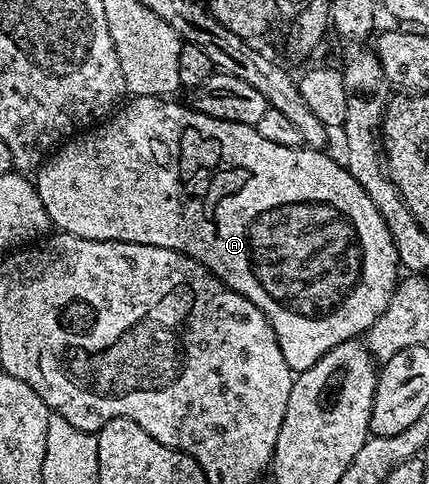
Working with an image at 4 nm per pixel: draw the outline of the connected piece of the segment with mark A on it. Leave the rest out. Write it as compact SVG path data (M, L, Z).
M133 96L131 100L132 105L123 106L124 113L113 112L107 120L97 124L94 129L96 134L92 134L92 131L81 131L67 138L62 147L57 148L43 166L35 170L34 184L38 199L42 199L46 215L59 232L78 235L82 239L142 243L166 247L175 253L187 253L189 257L205 265L238 295L250 299L250 303L254 303L254 307L258 307L258 311L266 315L266 319L274 327L278 347L282 347L282 356L286 358L293 374L314 367L314 363L318 363L318 359L322 359L326 351L338 347L338 343L346 343L349 339L364 335L372 323L383 315L388 298L395 291L402 273L400 256L391 241L392 235L386 219L375 209L374 199L370 199L363 187L348 176L347 168L341 162L339 165L334 158L327 157L327 152L319 149L301 151L297 147L282 147L270 143L270 139L262 139L254 127L246 127L233 121L221 121L217 117L198 113L194 107L188 106L188 113L187 107L177 105L172 101L174 99Z

